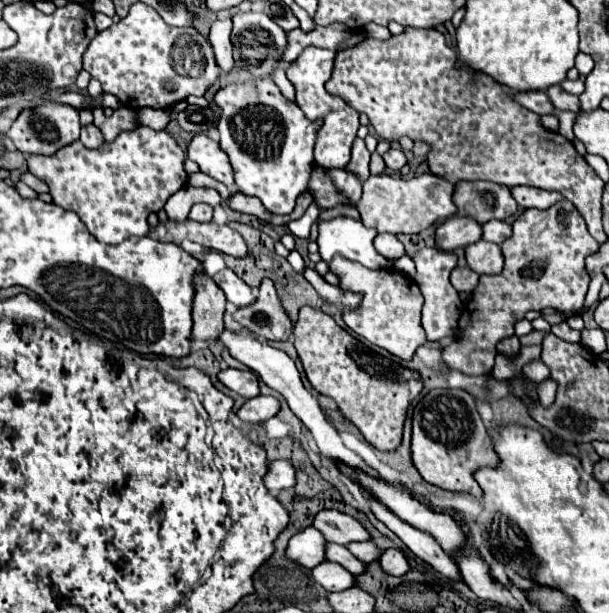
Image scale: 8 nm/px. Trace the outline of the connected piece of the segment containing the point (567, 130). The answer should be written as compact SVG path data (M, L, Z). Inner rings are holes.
M568 113L568 115L558 115L560 119L560 133L562 137L566 137L568 141L574 141L574 133L572 133L572 121L576 119L576 113Z

